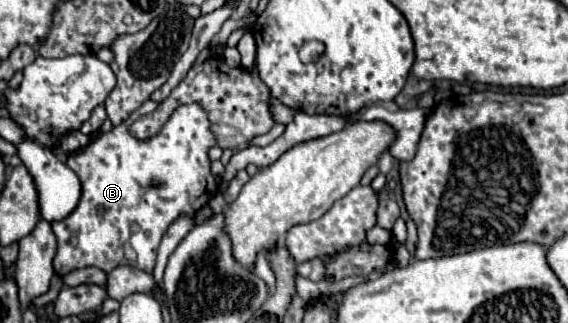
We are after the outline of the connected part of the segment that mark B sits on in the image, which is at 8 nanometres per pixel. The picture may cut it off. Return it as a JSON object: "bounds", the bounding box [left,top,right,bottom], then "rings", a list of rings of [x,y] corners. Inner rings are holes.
{"bounds":[51,101,217,275],"rings":[[[145,101],[127,121],[67,157],[65,165],[81,181],[81,199],[71,215],[51,223],[57,237],[57,253],[53,257],[57,275],[83,267],[99,267],[109,273],[119,263],[131,263],[151,273],[157,247],[171,221],[183,213],[193,215],[217,195],[217,181],[211,175],[207,157],[209,147],[217,143],[209,131],[205,111],[197,103],[179,105],[161,131],[149,139],[137,139],[129,133],[129,125],[135,119],[153,113],[157,107],[159,103]],[[129,247],[131,255],[125,257]]]}

